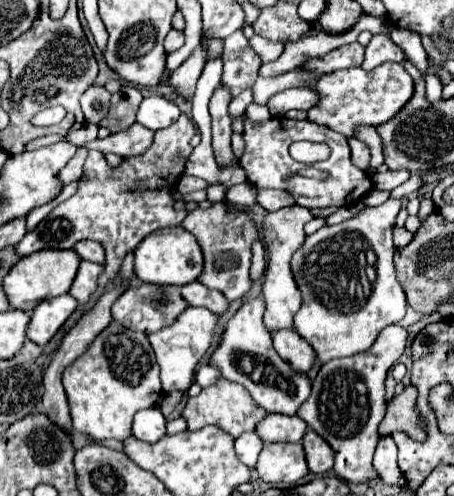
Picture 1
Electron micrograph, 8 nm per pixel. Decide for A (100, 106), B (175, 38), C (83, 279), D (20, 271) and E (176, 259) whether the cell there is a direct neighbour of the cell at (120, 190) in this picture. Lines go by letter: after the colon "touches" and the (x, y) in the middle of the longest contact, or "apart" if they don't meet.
A: apart
B: apart
C: touches (96, 287)
D: touches (46, 248)
E: touches (153, 232)

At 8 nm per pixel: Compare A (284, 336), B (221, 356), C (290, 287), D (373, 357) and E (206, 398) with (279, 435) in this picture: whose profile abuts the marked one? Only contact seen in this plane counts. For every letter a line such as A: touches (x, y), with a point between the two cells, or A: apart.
A: apart
B: touches (281, 413)
C: apart
D: touches (302, 419)
E: touches (259, 421)

